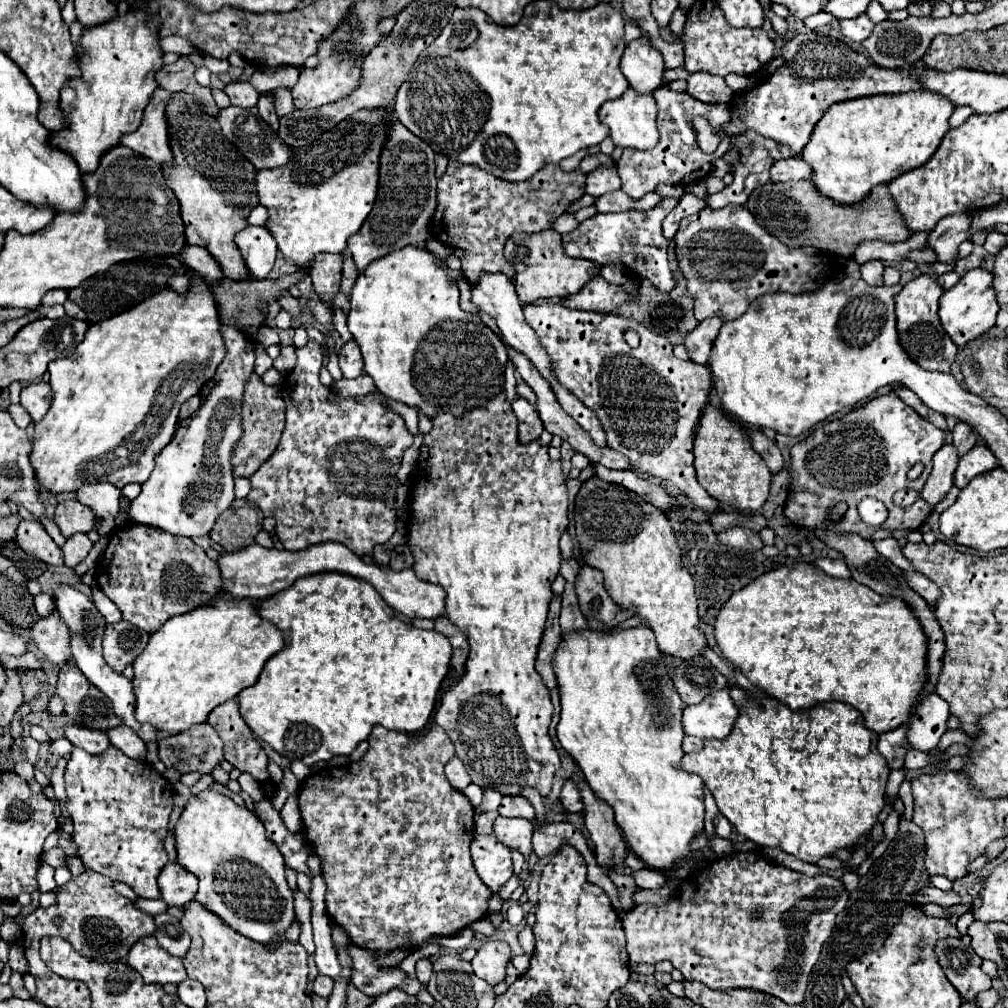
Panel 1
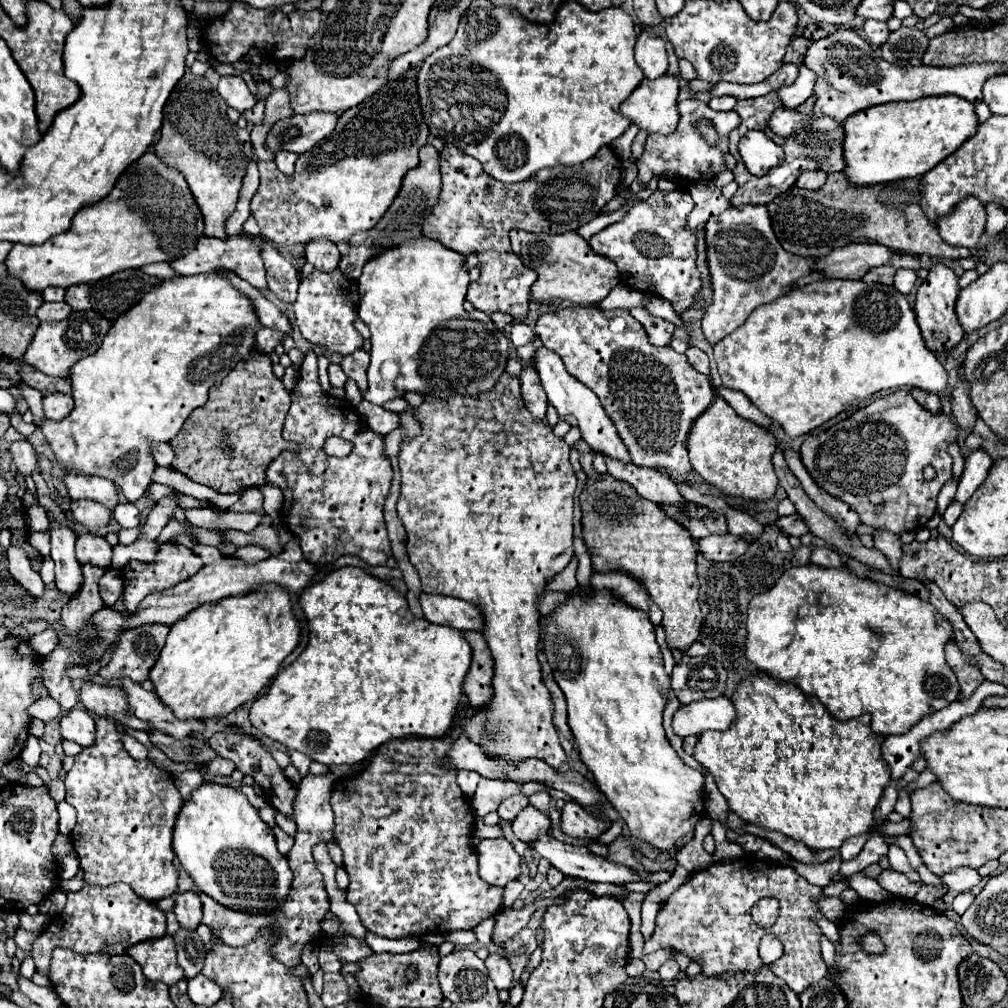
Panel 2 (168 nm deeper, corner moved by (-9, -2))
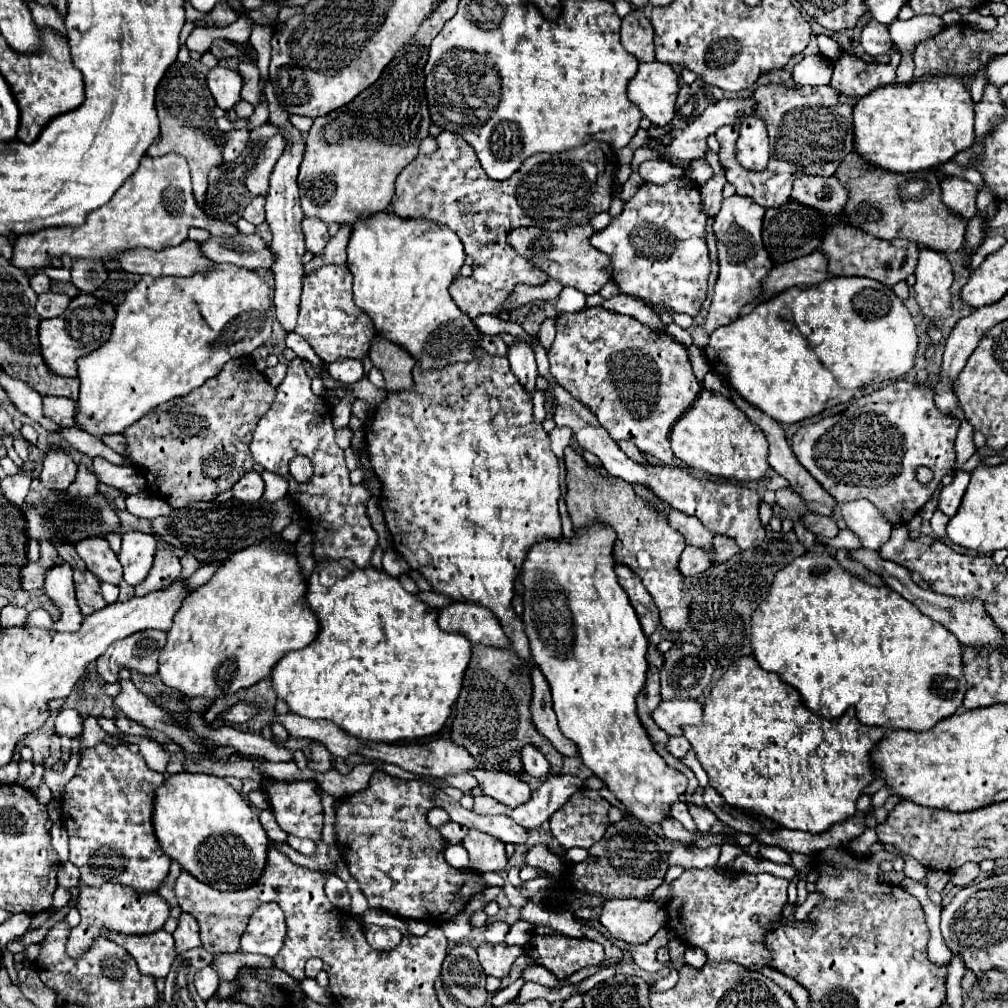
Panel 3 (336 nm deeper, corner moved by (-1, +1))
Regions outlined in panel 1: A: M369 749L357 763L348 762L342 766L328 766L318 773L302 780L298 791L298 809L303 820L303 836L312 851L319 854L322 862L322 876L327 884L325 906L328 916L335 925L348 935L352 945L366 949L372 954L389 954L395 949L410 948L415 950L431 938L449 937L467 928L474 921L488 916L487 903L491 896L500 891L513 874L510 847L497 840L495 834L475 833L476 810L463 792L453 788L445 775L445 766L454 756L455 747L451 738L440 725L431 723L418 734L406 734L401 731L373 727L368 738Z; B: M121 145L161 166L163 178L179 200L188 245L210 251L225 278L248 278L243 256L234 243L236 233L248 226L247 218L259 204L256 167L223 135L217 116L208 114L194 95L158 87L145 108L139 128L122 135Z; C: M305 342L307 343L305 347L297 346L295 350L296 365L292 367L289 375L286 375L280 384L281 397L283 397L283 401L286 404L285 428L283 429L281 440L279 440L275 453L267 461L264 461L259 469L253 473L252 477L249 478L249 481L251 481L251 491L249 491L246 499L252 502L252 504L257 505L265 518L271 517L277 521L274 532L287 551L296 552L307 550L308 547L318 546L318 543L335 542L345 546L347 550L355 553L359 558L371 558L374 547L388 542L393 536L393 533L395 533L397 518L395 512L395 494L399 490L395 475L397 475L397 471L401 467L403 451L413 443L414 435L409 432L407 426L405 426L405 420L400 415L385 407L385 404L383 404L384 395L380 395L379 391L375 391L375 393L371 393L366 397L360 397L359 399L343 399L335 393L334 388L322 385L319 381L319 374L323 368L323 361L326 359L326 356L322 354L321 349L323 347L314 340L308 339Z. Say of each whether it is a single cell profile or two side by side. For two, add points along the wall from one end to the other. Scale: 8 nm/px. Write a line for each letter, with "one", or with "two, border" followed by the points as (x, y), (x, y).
A: two, border (476, 835), (469, 845), (471, 865), (480, 880), (493, 893)
B: two, border (172, 92), (163, 107), (171, 161), (161, 166)
C: one

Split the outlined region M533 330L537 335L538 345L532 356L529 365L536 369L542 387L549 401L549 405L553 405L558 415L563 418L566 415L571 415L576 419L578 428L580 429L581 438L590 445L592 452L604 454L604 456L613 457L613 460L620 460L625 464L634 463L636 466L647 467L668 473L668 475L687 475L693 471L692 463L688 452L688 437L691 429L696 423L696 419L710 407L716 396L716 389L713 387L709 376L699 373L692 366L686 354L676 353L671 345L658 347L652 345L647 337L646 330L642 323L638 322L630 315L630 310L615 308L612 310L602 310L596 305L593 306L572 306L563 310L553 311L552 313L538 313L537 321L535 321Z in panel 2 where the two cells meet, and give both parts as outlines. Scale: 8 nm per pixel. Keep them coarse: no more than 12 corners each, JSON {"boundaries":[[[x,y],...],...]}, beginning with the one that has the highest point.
{"boundaries":[[[627,309],[542,310],[634,465],[693,471],[716,389]],[[538,344],[536,369],[549,405],[576,419],[592,452],[631,463],[598,396]]]}

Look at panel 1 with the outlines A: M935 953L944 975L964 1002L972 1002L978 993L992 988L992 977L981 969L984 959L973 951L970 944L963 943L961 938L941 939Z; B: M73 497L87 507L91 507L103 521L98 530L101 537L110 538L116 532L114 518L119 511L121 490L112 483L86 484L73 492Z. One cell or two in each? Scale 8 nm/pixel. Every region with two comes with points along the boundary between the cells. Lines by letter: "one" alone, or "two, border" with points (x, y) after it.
A: one
B: one

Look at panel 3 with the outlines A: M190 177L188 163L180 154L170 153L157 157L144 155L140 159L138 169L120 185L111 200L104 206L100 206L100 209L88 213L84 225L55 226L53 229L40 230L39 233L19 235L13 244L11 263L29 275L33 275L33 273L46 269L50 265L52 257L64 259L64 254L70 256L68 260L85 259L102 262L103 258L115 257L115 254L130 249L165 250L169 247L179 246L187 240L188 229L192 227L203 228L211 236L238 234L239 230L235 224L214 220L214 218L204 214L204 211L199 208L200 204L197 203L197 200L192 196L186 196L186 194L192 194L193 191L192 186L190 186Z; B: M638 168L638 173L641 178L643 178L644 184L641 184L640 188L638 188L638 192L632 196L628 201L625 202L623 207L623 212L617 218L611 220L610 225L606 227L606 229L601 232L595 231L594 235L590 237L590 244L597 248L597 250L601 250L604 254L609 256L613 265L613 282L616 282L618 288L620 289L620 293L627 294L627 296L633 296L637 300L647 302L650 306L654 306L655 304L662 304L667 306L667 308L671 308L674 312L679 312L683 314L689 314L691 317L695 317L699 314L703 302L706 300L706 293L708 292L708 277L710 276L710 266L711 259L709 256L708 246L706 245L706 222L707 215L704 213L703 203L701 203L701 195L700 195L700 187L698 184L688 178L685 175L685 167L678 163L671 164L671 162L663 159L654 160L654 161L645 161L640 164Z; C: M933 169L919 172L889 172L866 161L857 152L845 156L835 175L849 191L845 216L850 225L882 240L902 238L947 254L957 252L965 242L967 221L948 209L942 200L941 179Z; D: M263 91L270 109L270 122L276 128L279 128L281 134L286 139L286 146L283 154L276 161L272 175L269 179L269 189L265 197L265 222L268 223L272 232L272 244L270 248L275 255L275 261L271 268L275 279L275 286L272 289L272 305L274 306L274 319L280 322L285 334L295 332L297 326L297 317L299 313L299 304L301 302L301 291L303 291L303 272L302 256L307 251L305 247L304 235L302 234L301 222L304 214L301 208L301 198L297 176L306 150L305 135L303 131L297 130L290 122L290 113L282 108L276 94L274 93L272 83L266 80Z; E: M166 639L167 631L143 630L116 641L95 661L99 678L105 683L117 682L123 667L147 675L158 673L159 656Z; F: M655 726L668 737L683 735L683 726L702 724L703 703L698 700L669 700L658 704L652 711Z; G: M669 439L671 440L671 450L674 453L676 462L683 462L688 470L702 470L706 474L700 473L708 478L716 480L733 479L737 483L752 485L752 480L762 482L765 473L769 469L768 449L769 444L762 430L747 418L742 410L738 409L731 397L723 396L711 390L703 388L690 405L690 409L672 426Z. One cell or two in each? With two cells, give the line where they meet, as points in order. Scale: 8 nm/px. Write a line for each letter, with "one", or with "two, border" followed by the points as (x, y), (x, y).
A: one
B: two, border (684, 175), (672, 177), (665, 183), (657, 184), (649, 181), (644, 183)
C: one
D: one
E: one
F: one
G: one

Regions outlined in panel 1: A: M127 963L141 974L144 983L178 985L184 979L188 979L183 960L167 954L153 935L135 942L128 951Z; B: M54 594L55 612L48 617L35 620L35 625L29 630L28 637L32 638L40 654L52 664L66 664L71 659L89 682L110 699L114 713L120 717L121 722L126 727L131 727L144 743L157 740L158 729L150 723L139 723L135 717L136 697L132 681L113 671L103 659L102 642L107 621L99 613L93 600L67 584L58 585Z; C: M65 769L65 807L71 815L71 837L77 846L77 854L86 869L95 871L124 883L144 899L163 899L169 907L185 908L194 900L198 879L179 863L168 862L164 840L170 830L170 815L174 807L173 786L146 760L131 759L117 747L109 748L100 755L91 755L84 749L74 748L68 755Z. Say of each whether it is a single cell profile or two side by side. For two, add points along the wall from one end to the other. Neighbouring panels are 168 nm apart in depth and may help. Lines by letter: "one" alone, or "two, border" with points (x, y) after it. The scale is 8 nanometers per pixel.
A: one
B: two, border (55, 611), (61, 616), (68, 628), (71, 658)
C: two, border (168, 862), (162, 868), (157, 878), (160, 897)

